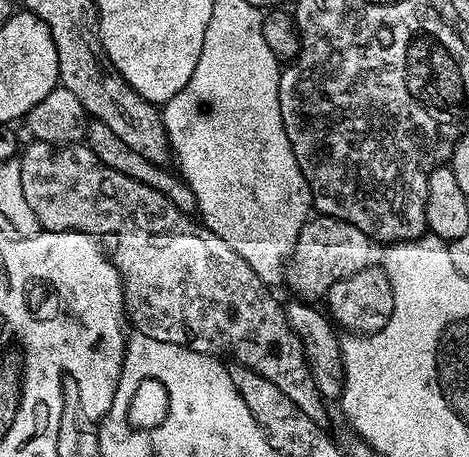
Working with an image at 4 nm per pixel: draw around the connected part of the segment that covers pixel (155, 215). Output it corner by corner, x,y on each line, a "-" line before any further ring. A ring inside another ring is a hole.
35,139
29,140
29,142
29,145
27,142
23,146
18,162
21,169
22,194
26,197
26,202
29,203
31,210
34,211
34,215
37,216
39,228
49,233
73,229
79,233
90,235
98,242
100,248
108,254
108,259
112,262
112,266
118,271
120,282
124,288
124,311
131,328
135,332
142,335
150,335
150,339
159,339
161,343
174,343
178,347
186,347
190,351
198,351
199,353
225,355
224,353
228,353
233,349
236,352
237,359
240,360
237,362
243,368
253,369
258,375
262,375
262,379
270,379
270,383
274,383
274,387
278,387
278,391
282,391
282,395
286,395
295,405
302,407
302,411
306,411
306,415
310,415
310,419
314,419
314,423
324,425
327,422
328,413
324,410
326,398
320,394
318,387
314,383
314,375
310,371
308,360
304,357
304,348
299,337
296,336
296,330
288,326
285,306
283,304
280,306
279,299
272,294
275,292
266,282
258,279
254,267
250,267
250,263
246,263
246,259
242,259
242,255
238,255
238,251
234,251
234,247
230,247
230,243
226,243
226,239
218,239
218,235
214,235
214,231
210,231
199,220
193,219
189,214
178,211
178,207
174,207
174,203
170,203
170,199
166,199
166,195
162,195
158,191
154,191
150,187
146,187
142,183
138,183
110,167
101,165
98,155
94,155
94,151
90,151
87,144
53,147
47,145
44,141

